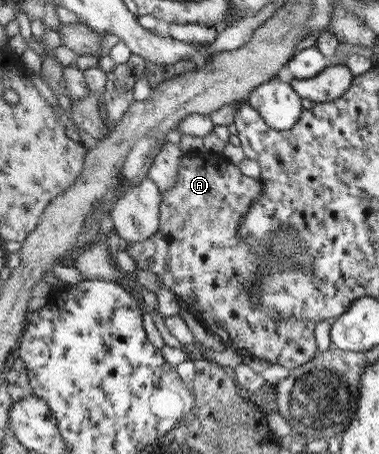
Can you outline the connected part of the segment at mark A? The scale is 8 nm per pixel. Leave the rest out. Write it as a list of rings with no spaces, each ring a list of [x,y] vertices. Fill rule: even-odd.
[[[184,155],[180,163],[177,184],[172,189],[164,192],[160,231],[156,236],[144,243],[127,243],[124,244],[123,247],[125,251],[138,262],[139,267],[142,270],[147,270],[156,274],[162,285],[177,296],[180,304],[195,314],[200,324],[206,326],[210,331],[216,333],[216,335],[219,335],[221,337],[221,342],[226,348],[233,347],[246,357],[265,359],[268,363],[282,365],[282,367],[286,367],[286,369],[291,371],[294,368],[301,366],[303,363],[310,361],[312,356],[318,351],[318,339],[315,337],[316,326],[310,319],[298,319],[298,317],[292,317],[292,319],[286,317],[286,319],[278,319],[278,321],[276,321],[276,319],[270,319],[268,315],[264,315],[264,312],[260,307],[254,307],[254,305],[248,301],[251,298],[248,290],[254,286],[254,282],[258,279],[258,274],[264,274],[264,272],[266,272],[266,267],[260,267],[260,265],[258,265],[258,260],[254,259],[253,253],[250,251],[250,245],[246,245],[246,242],[240,241],[238,235],[239,229],[242,227],[243,221],[245,220],[245,215],[249,212],[251,205],[257,201],[261,195],[263,195],[263,185],[261,184],[260,179],[242,173],[238,166],[232,164],[229,160],[226,161],[224,157],[222,157],[222,161],[217,161],[214,157],[200,158],[199,155],[196,155],[193,158],[190,158]]]

